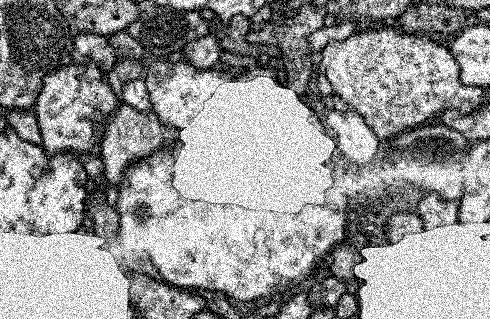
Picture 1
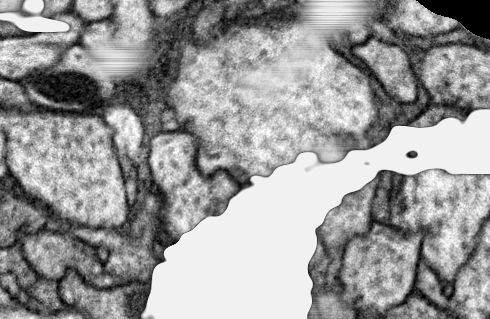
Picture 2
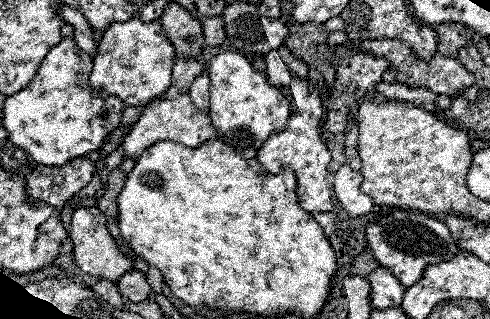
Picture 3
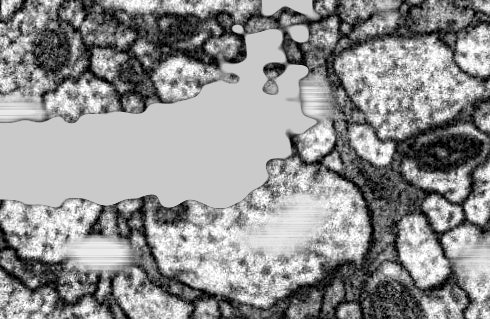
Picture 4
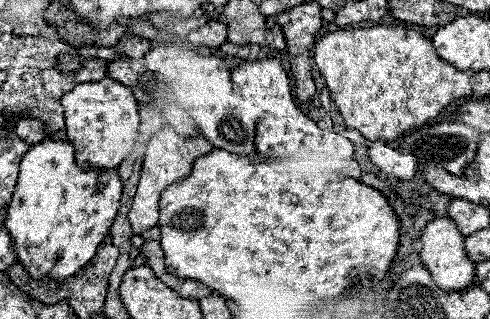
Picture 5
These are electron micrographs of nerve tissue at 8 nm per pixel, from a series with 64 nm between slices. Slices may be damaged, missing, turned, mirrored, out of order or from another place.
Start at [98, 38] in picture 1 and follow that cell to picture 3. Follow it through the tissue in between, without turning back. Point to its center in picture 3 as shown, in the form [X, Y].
[186, 32]

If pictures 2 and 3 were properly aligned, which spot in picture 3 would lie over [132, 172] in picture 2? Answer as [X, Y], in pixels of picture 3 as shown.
[347, 148]

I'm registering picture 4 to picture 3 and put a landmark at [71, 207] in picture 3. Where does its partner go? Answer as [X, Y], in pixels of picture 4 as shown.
[105, 284]

